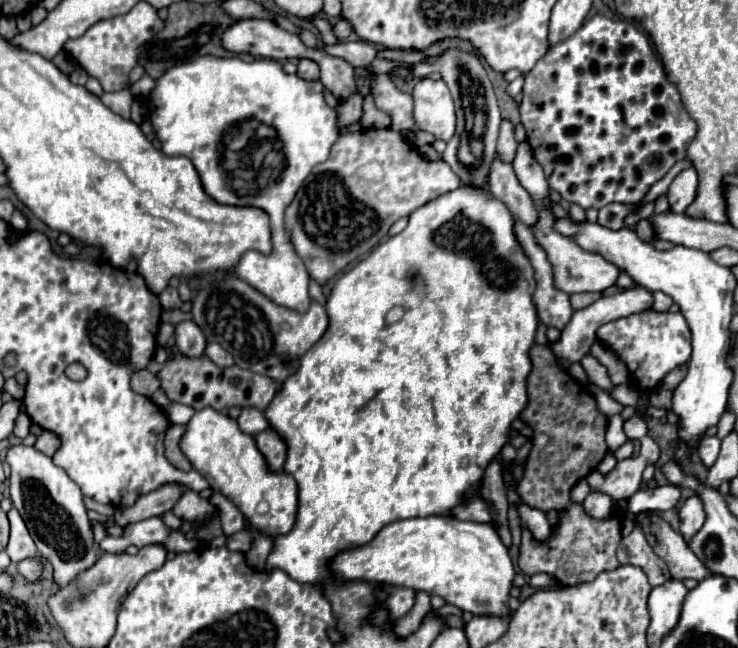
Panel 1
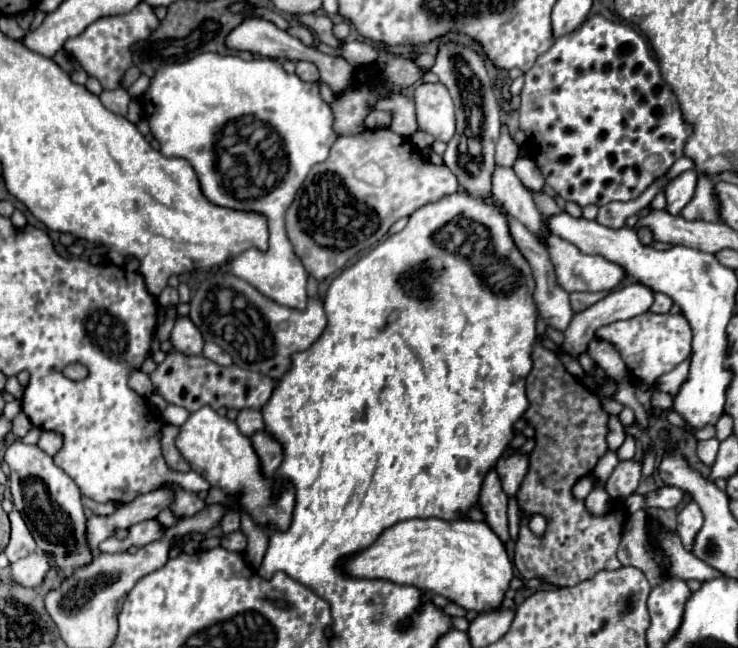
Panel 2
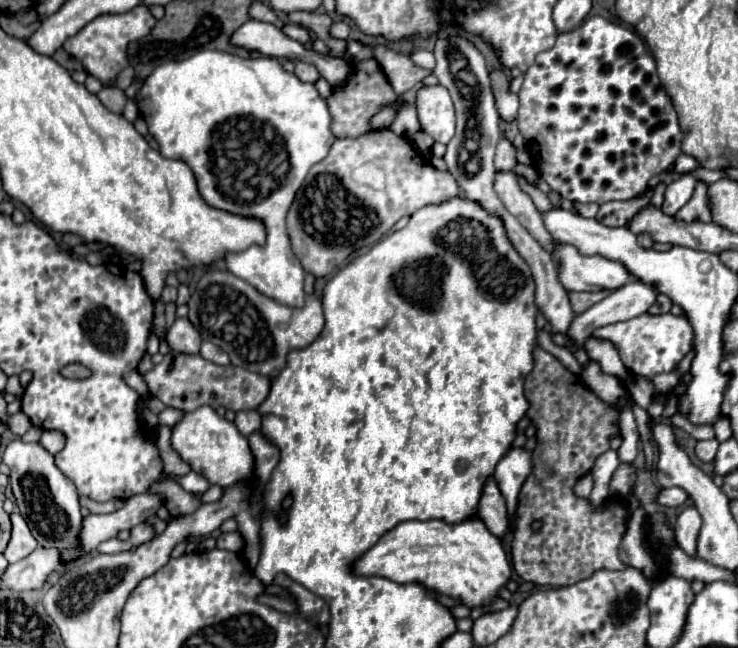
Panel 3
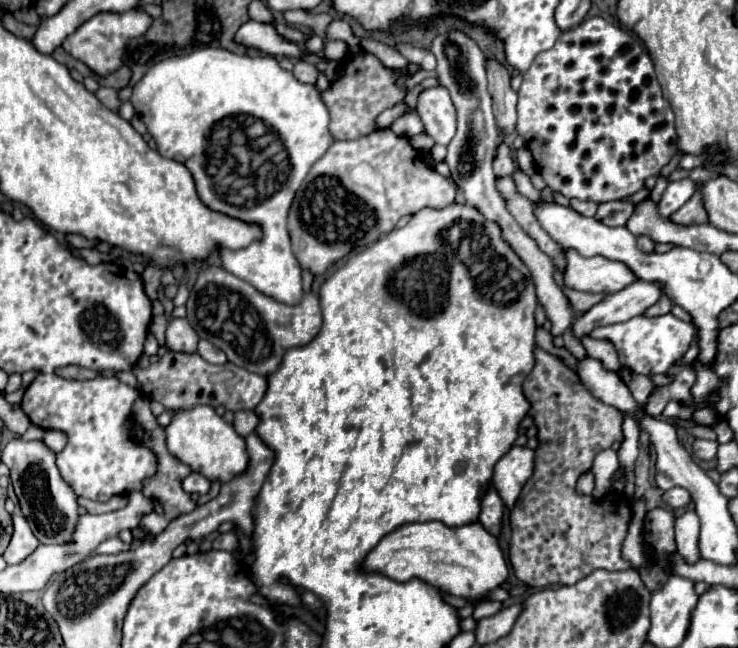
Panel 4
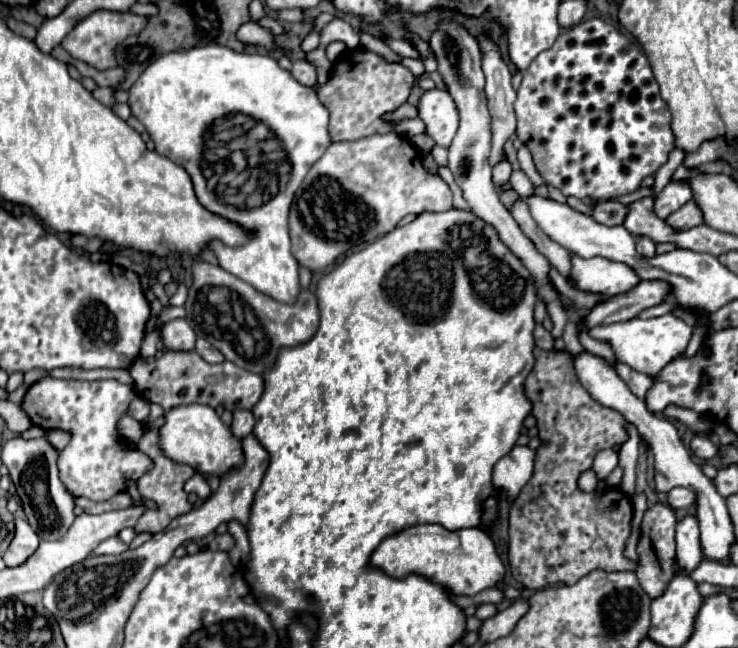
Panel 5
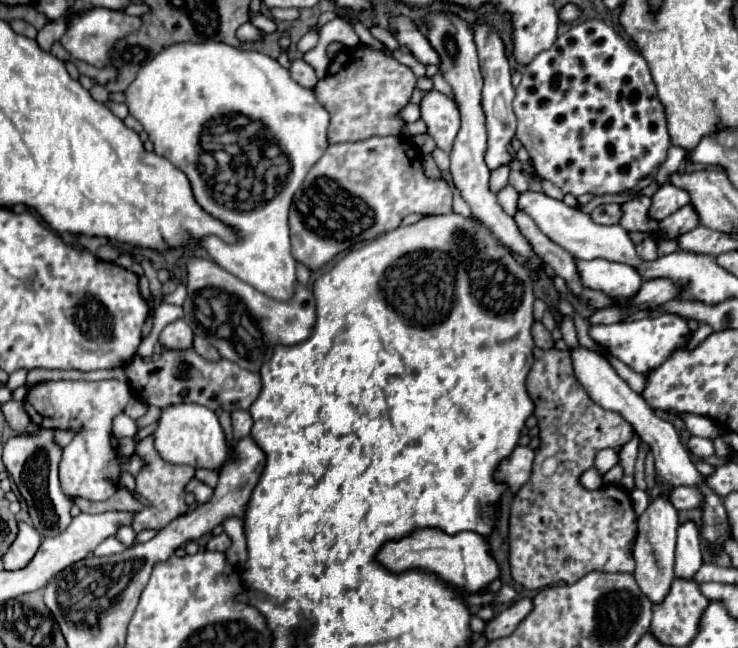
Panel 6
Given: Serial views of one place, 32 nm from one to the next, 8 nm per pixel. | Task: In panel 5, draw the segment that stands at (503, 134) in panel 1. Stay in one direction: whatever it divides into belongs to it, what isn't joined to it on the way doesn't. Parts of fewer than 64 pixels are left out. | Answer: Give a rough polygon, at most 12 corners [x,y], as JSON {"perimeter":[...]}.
{"perimeter":[[500,160],[494,166],[492,178],[496,188],[512,174],[512,164]]}

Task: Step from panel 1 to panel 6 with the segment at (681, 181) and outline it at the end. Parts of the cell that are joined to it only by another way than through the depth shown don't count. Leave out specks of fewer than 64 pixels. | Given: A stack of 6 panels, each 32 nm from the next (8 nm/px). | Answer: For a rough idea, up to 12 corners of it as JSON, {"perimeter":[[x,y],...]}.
{"perimeter":[[664,184],[652,196],[650,216],[664,220],[690,202],[690,194]]}

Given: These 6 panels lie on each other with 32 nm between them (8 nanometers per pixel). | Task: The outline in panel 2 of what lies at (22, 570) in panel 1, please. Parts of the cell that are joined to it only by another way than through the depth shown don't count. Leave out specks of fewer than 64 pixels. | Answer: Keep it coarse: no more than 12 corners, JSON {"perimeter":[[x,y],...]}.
{"perimeter":[[34,552],[12,564],[12,582],[40,586],[52,558]]}

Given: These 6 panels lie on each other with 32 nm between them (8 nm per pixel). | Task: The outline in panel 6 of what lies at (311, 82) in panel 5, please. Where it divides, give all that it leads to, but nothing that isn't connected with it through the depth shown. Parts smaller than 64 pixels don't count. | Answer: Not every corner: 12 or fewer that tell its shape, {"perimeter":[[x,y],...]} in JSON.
{"perimeter":[[294,60],[290,74],[304,88],[318,82],[314,68]]}

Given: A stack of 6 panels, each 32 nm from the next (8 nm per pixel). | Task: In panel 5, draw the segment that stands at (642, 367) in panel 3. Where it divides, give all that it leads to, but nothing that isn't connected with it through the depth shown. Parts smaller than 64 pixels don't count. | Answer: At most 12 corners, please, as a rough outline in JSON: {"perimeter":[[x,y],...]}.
{"perimeter":[[670,314],[596,326],[618,362],[656,376],[694,328]]}

